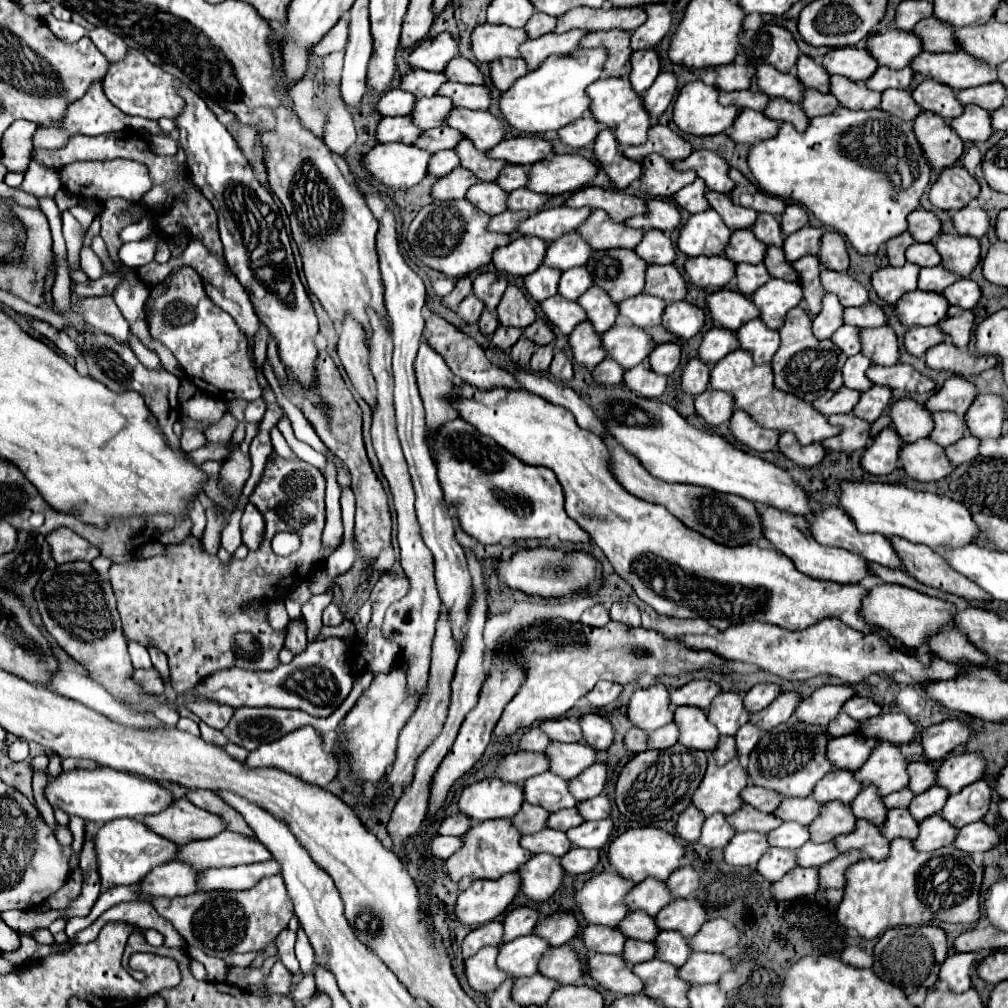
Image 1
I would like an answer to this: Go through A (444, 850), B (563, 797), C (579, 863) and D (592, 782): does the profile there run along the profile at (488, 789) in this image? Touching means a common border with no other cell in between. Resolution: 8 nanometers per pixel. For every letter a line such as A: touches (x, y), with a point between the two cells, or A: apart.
A: apart
B: touches (522, 792)
C: apart
D: apart

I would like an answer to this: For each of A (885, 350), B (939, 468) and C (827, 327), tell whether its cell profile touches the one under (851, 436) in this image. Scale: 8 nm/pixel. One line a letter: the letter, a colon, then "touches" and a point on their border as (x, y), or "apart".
A: apart
B: apart
C: apart

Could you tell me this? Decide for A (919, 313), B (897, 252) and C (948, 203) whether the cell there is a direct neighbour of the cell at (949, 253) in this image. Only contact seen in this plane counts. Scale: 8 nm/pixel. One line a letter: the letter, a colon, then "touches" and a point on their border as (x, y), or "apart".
A: apart
B: apart
C: apart

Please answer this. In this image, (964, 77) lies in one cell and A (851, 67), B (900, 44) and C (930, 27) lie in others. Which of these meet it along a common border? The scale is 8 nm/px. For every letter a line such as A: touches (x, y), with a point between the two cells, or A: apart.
A: apart
B: touches (914, 57)
C: touches (940, 52)

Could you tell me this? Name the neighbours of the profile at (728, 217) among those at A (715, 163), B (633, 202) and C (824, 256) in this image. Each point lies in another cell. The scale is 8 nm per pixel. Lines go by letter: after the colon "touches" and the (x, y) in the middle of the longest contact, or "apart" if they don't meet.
A: touches (716, 191)
B: apart
C: apart

